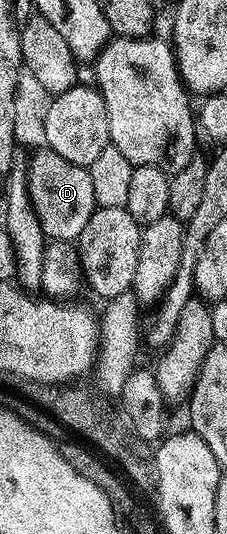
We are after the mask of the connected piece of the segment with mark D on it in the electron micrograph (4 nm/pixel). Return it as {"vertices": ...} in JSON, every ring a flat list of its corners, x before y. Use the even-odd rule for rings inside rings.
{"vertices":[[51,149,41,150,36,158,34,173,30,175,29,194,44,234,49,240,79,240,98,210,89,168,74,165,66,161,66,157,58,157,58,153]]}

